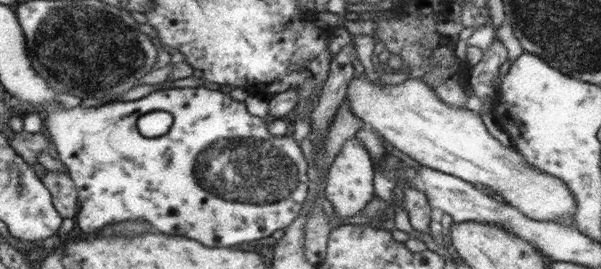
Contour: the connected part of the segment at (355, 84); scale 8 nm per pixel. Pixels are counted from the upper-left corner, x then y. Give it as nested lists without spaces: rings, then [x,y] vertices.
[[[362,75],[354,77],[348,86],[345,96],[351,114],[412,160],[473,185],[490,188],[531,220],[570,218],[574,222],[576,201],[568,185],[557,176],[526,162],[514,148],[504,147],[486,129],[476,111],[442,102],[418,78],[408,78],[396,85],[377,86]]]

